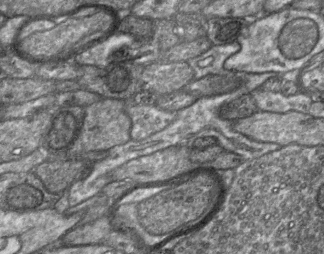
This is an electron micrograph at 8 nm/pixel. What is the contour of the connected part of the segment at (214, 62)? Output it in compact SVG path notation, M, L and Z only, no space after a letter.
M236 41L224 45L212 45L206 52L189 59L187 62L194 72L194 79L203 78L209 74L224 77L234 77L235 71L224 68L225 60L240 50Z

